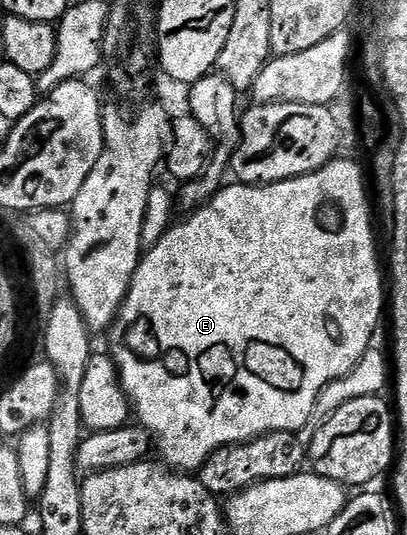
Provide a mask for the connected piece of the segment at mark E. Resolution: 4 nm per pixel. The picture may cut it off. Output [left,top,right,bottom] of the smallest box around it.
[106,157,386,473]

